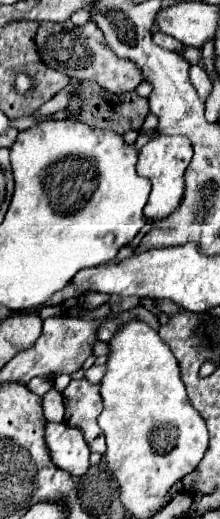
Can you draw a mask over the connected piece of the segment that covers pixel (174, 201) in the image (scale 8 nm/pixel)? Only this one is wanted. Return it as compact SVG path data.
M154 136L148 144L142 146L138 154L136 172L140 176L150 178L152 182L152 192L144 208L148 220L160 220L178 208L184 194L184 170L190 164L190 160L192 160L192 144L186 136Z

